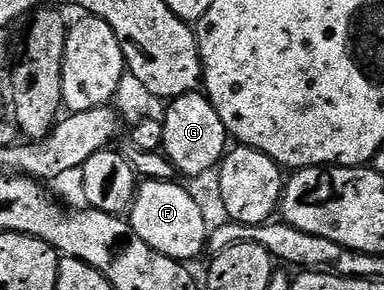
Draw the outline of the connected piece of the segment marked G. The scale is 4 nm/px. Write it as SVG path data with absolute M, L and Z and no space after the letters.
M191 92L173 99L167 106L161 121L164 128L163 153L180 174L200 176L208 171L211 173L225 157L226 142L229 143L230 137L210 99L203 93Z

